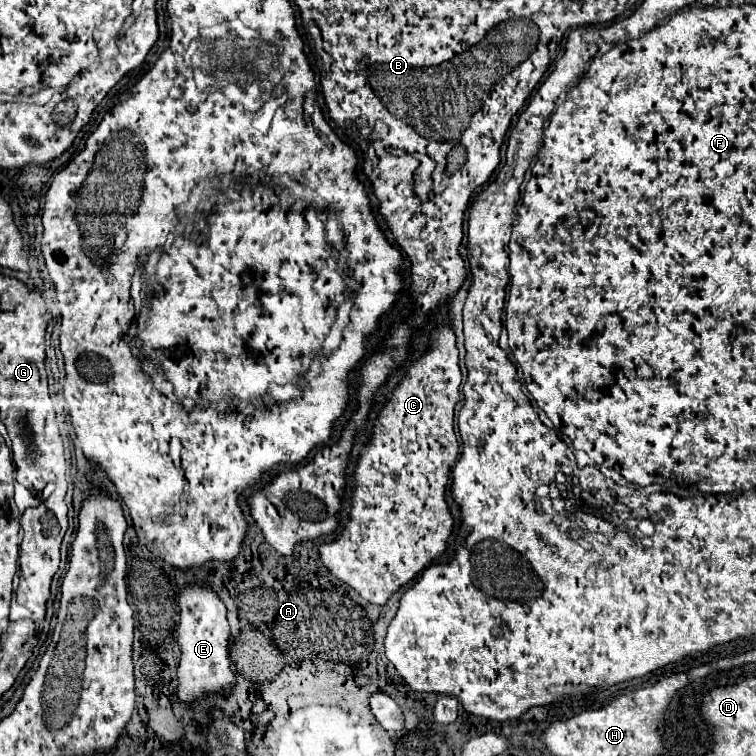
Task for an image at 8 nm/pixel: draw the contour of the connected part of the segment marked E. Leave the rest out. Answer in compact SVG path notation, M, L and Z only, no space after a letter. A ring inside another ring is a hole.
M188 586L180 596L180 624L178 642L182 658L178 666L176 696L182 704L190 706L208 694L228 696L232 692L236 674L230 670L230 626L226 620L226 606L208 586Z

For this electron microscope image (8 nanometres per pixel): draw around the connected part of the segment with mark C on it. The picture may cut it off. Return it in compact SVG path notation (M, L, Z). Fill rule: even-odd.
M444 324L432 332L430 350L408 368L406 378L398 384L390 404L384 406L374 424L372 438L364 448L354 474L358 490L352 494L350 522L344 526L338 540L320 544L322 564L372 604L386 604L396 590L414 580L416 574L446 550L454 520L444 494L450 470L460 454L454 434L454 406L460 402L460 382L462 374L458 366L456 336L452 326Z

